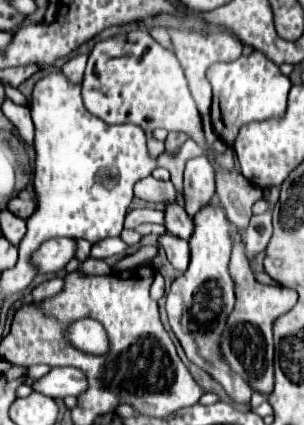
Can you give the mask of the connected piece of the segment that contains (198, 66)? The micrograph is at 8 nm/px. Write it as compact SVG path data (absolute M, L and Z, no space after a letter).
M170 29L168 33L172 37L172 43L174 43L174 49L176 49L176 57L178 57L180 65L182 65L182 69L186 73L190 93L192 93L192 97L194 97L200 113L208 115L210 113L210 103L212 103L212 89L210 89L210 81L206 79L206 71L214 63L228 63L228 61L238 59L242 55L242 43L234 35L230 35L228 31L200 35L196 31Z

